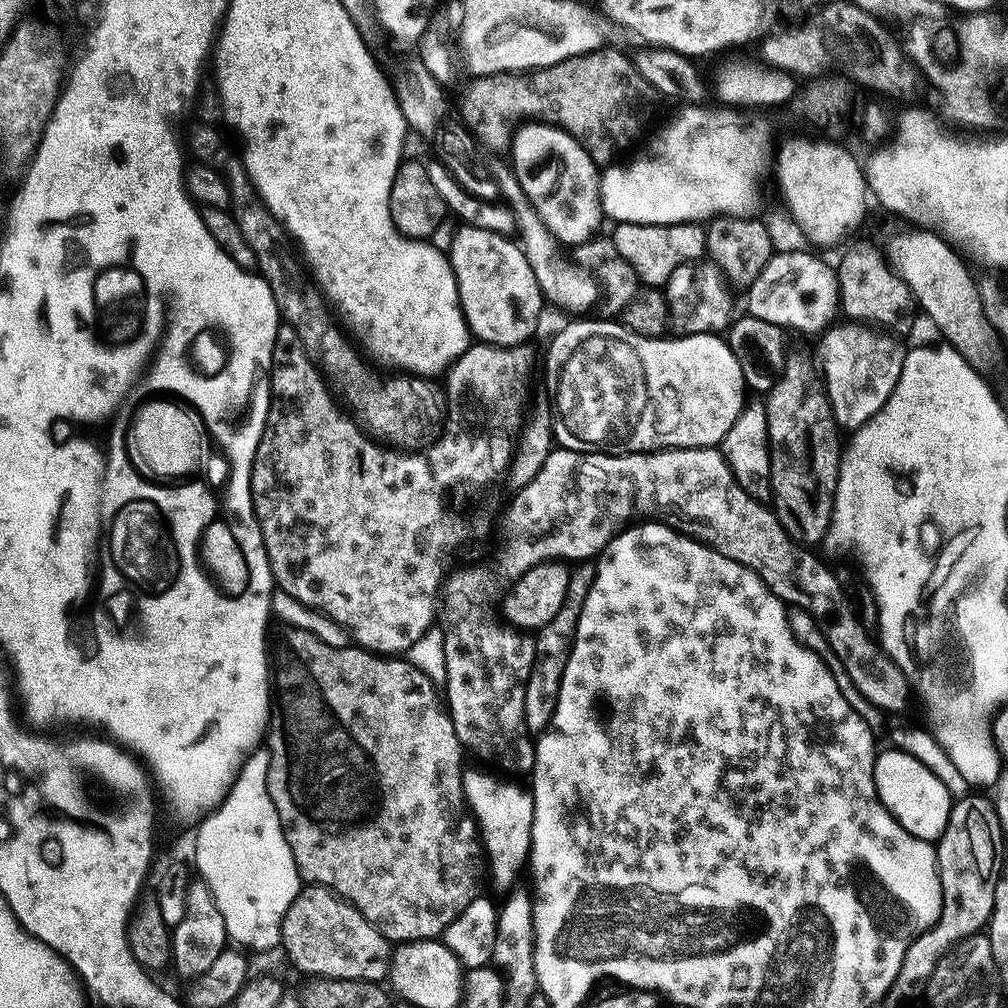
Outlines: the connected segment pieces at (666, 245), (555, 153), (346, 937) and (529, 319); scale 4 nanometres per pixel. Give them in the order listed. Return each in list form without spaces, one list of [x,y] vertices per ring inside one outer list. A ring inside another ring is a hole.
[[[616,224],[610,238],[634,270],[641,285],[663,286],[672,279],[674,270],[691,265],[691,260],[703,257],[706,252],[705,229],[695,224]]]
[[[528,122],[517,127],[510,149],[512,168],[516,183],[524,191],[524,198],[542,218],[542,222],[554,234],[561,245],[587,245],[597,235],[600,223],[605,223],[604,207],[600,201],[600,172],[598,166],[590,158],[590,154],[568,132],[557,128],[554,124]]]
[[[323,886],[301,887],[284,915],[280,944],[289,962],[308,978],[380,982],[390,963],[390,944],[384,935],[357,908]]]
[[[460,226],[452,240],[450,267],[456,275],[456,286],[460,294],[460,309],[468,323],[469,333],[479,343],[494,344],[498,348],[512,348],[531,341],[532,331],[540,320],[540,307],[545,307],[545,297],[540,294],[540,287],[534,278],[534,270],[524,256],[519,243],[509,237],[499,236],[497,232],[482,230],[471,226]]]

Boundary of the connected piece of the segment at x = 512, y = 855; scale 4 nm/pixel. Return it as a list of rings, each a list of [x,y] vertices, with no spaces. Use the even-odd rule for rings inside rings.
[[[469,767],[464,774],[464,798],[467,807],[478,821],[480,838],[490,865],[490,880],[496,888],[508,890],[517,883],[516,875],[525,871],[532,851],[532,819],[534,802],[527,787],[507,784],[488,772]]]

